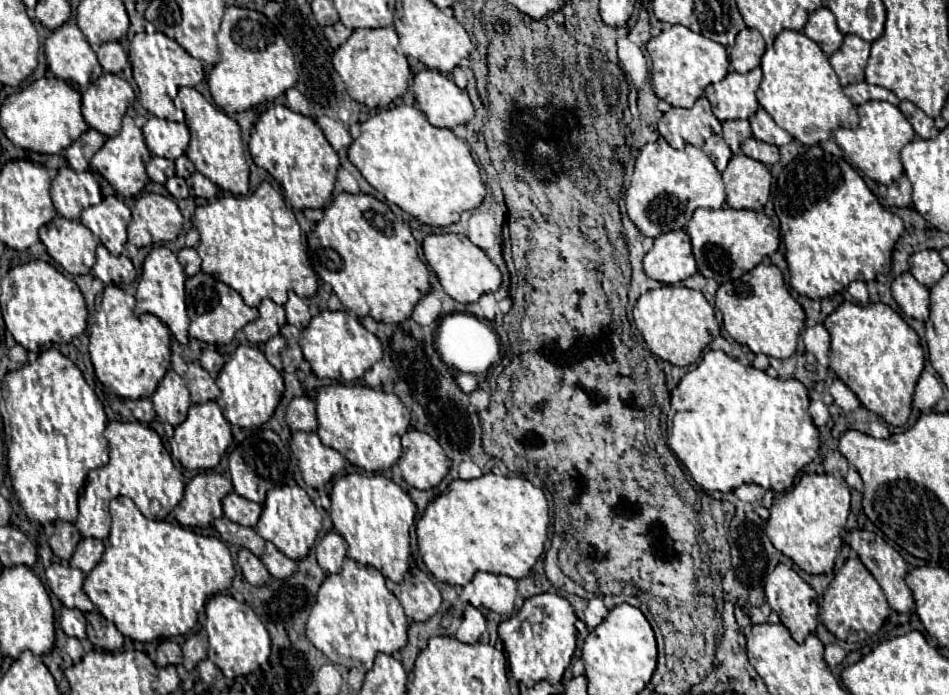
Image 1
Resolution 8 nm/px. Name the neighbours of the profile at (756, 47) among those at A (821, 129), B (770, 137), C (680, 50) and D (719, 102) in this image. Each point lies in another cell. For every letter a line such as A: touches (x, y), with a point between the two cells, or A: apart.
A: touches (762, 56)
B: apart
C: touches (728, 59)
D: touches (746, 72)

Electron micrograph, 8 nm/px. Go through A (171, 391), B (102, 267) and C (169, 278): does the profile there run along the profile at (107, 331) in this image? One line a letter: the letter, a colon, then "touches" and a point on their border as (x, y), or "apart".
A: touches (158, 383)
B: touches (117, 286)
C: touches (162, 323)

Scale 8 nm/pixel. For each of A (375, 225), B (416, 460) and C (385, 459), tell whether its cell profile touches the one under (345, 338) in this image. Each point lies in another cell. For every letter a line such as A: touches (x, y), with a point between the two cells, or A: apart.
A: touches (353, 312)
B: apart
C: touches (347, 382)

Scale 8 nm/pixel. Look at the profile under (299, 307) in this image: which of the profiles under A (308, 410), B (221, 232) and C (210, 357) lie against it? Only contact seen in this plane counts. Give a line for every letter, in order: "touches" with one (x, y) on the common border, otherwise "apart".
A: apart
B: touches (294, 293)
C: apart

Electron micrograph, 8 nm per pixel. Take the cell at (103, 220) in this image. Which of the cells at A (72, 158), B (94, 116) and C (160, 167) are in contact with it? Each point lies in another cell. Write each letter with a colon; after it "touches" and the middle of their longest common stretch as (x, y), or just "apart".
A: apart
B: apart
C: apart

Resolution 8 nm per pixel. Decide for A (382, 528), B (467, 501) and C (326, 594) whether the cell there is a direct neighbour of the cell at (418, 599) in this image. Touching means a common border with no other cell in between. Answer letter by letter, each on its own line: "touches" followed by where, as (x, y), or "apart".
A: touches (403, 576)
B: touches (433, 577)
C: touches (398, 600)

